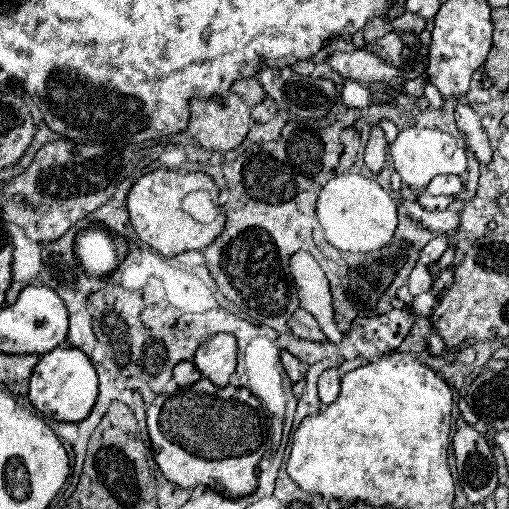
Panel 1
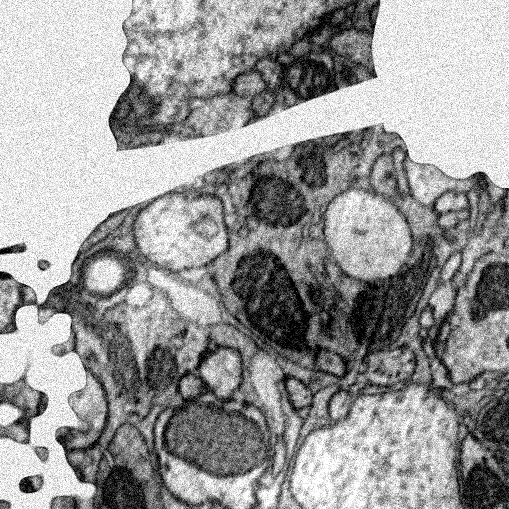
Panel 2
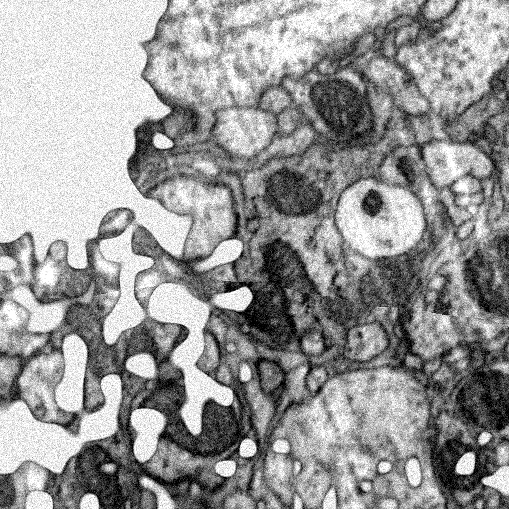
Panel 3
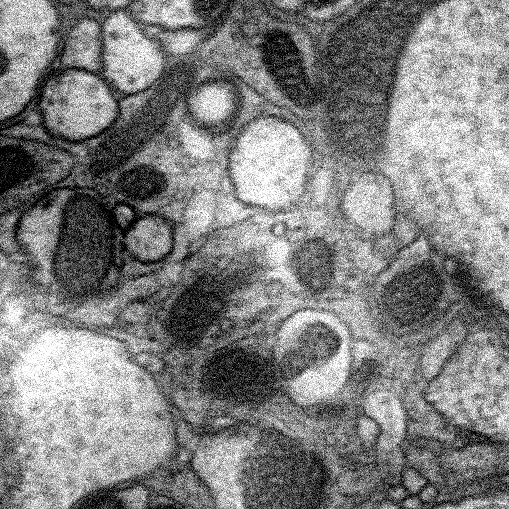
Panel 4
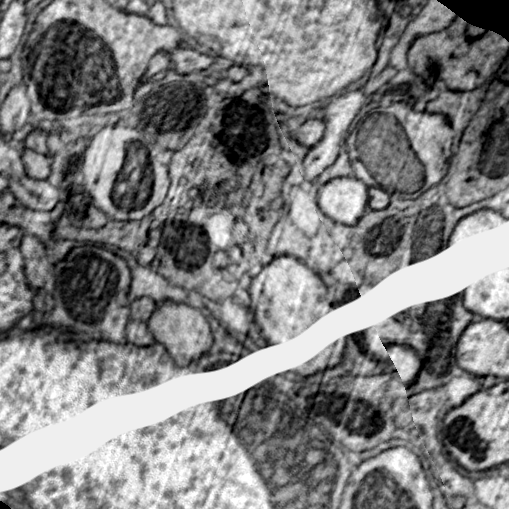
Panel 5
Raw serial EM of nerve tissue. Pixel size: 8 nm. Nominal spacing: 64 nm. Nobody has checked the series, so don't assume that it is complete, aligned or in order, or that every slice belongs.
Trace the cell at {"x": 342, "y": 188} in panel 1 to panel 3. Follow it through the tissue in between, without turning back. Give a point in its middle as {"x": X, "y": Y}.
{"x": 393, "y": 228}

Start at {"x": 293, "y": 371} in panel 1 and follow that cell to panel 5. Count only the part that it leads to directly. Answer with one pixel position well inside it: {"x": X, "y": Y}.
{"x": 311, "y": 133}

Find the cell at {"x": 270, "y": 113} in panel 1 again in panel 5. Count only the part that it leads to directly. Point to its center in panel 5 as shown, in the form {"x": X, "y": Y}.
{"x": 142, "y": 309}

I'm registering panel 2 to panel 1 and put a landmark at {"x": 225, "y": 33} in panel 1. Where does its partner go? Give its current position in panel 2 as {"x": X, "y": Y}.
{"x": 223, "y": 29}

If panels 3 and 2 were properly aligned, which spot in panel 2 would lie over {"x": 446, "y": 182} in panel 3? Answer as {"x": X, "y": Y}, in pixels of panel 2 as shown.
{"x": 434, "y": 197}

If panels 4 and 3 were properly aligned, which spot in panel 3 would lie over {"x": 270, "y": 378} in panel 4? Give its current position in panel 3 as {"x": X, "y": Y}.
{"x": 396, "y": 267}

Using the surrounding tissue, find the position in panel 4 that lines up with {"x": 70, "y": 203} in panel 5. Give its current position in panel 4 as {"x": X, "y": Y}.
{"x": 368, "y": 381}

